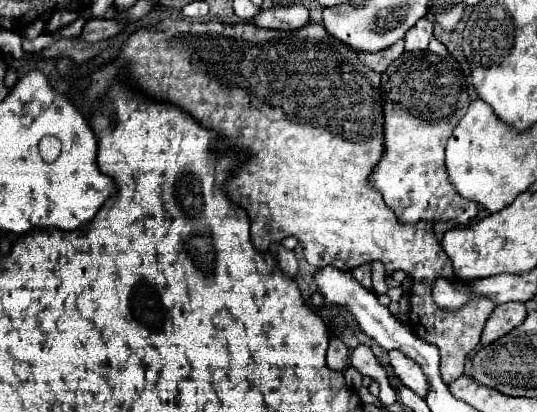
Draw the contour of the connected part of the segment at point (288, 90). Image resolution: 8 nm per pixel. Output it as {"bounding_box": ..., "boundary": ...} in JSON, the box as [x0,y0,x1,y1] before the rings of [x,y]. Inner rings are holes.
{"bounding_box":[74,20,496,384],"boundary":[[[164,20],[164,24],[158,24],[154,28],[142,28],[138,32],[134,32],[122,46],[120,50],[120,60],[108,64],[104,70],[100,70],[96,76],[94,76],[94,82],[92,86],[82,92],[80,96],[74,96],[74,104],[78,108],[86,108],[86,112],[94,110],[100,102],[100,98],[106,94],[106,82],[114,76],[114,74],[128,74],[128,78],[132,78],[132,82],[136,82],[140,86],[140,90],[150,96],[150,98],[156,98],[156,100],[168,100],[180,108],[184,108],[188,114],[192,114],[202,126],[210,128],[210,130],[216,130],[220,134],[224,134],[222,138],[228,142],[228,144],[234,144],[238,148],[244,146],[244,150],[248,150],[250,154],[250,160],[248,164],[244,164],[240,168],[240,174],[232,176],[230,182],[226,184],[226,190],[228,190],[228,196],[232,202],[238,202],[250,216],[250,222],[252,222],[252,242],[258,250],[268,250],[268,244],[274,244],[274,242],[282,242],[282,238],[286,236],[296,236],[302,244],[304,244],[304,256],[308,260],[310,266],[336,266],[338,270],[354,270],[362,264],[368,264],[368,262],[382,262],[384,264],[384,272],[386,276],[390,276],[390,272],[396,272],[396,270],[404,270],[406,274],[410,274],[412,278],[412,288],[410,288],[410,328],[420,336],[424,338],[428,344],[434,344],[438,346],[440,350],[440,378],[448,384],[452,380],[456,380],[460,376],[460,372],[464,370],[464,362],[466,362],[466,356],[478,346],[480,342],[480,332],[484,328],[484,322],[486,318],[492,314],[492,310],[496,308],[494,302],[488,302],[486,298],[482,300],[476,300],[476,302],[466,302],[460,310],[452,310],[452,314],[448,314],[448,310],[440,310],[440,306],[436,306],[432,302],[432,282],[436,278],[452,278],[456,280],[456,276],[452,274],[452,264],[448,262],[448,256],[442,254],[442,248],[434,236],[434,222],[416,222],[416,224],[402,224],[398,222],[396,214],[384,204],[382,200],[382,194],[378,190],[374,190],[374,186],[370,184],[370,174],[376,166],[376,162],[380,162],[380,154],[384,154],[384,112],[382,112],[382,90],[380,90],[380,74],[376,74],[372,68],[364,66],[360,60],[358,60],[358,54],[346,46],[344,42],[340,42],[338,38],[334,38],[332,34],[326,32],[326,28],[322,24],[314,24],[314,22],[308,22],[306,26],[298,28],[298,30],[288,30],[288,32],[282,32],[282,30],[262,30],[262,28],[256,28],[254,24],[246,22],[246,24],[224,24],[224,22],[218,22],[218,20],[208,20],[208,22],[190,22],[190,20]]]}

